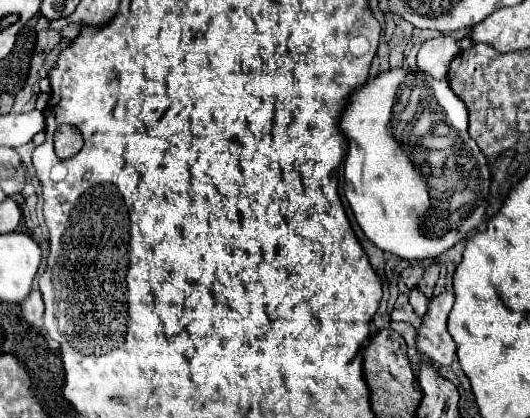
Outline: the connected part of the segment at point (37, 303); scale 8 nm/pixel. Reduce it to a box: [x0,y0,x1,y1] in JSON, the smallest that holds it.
[22,290,44,328]

